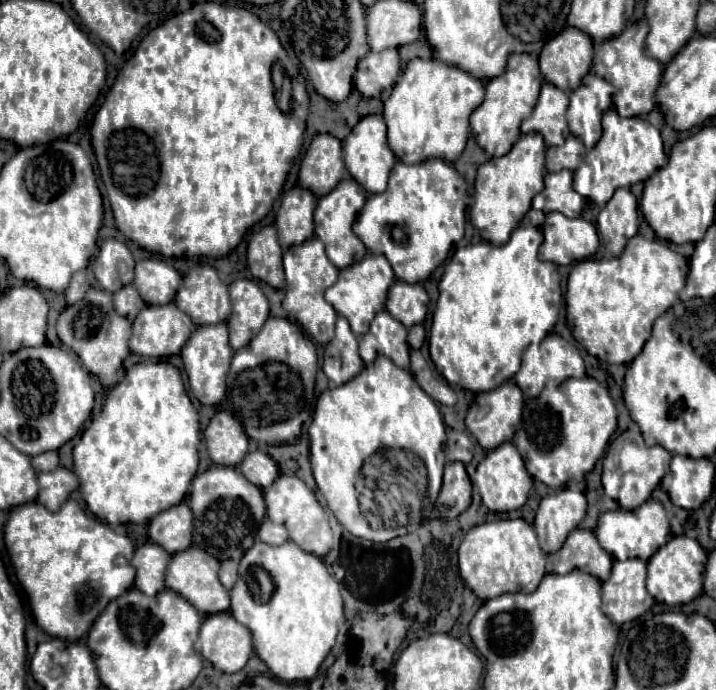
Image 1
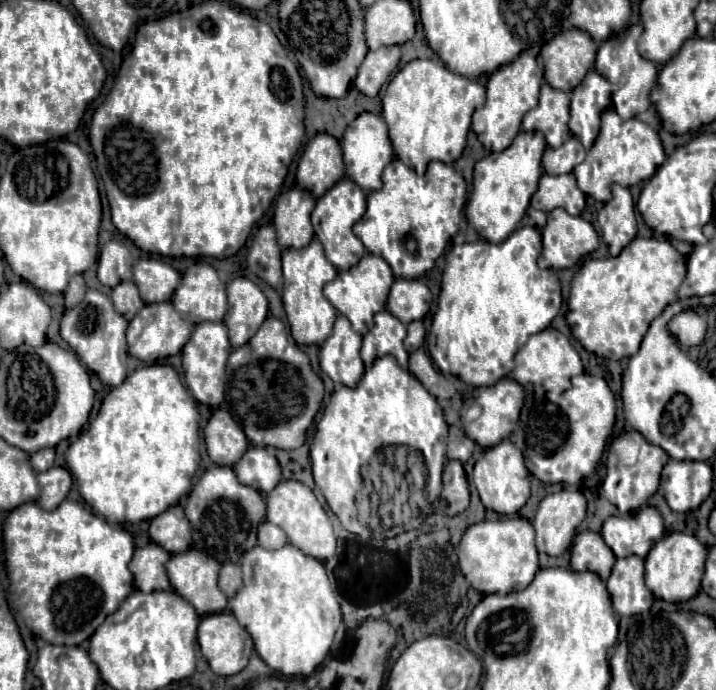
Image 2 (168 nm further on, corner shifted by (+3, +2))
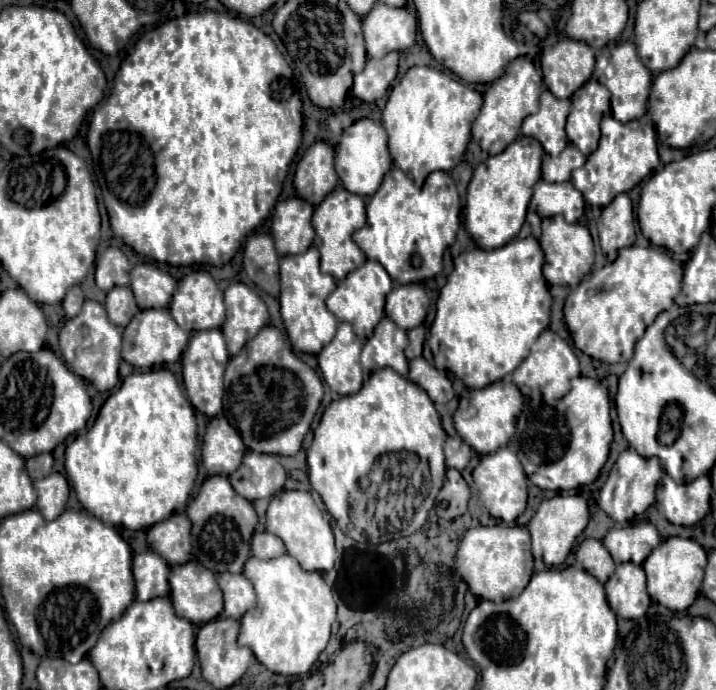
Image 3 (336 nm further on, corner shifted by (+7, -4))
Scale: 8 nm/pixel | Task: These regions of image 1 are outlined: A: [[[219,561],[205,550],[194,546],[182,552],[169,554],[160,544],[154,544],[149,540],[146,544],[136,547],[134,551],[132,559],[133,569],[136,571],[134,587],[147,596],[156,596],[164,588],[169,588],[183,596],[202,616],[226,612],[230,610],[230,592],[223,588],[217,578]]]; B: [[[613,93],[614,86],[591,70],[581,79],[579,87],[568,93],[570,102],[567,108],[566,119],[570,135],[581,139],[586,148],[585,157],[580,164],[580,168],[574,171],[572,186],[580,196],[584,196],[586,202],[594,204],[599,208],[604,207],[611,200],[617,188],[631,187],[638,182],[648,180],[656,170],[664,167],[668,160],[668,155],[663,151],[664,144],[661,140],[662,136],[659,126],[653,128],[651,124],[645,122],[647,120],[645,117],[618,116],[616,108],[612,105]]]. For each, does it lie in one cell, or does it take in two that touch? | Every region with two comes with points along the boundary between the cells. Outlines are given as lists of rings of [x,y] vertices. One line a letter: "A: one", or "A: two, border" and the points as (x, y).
A: two, border (172, 554), (163, 576), (166, 587)
B: two, border (612, 106), (601, 116), (600, 137), (593, 147), (586, 151)

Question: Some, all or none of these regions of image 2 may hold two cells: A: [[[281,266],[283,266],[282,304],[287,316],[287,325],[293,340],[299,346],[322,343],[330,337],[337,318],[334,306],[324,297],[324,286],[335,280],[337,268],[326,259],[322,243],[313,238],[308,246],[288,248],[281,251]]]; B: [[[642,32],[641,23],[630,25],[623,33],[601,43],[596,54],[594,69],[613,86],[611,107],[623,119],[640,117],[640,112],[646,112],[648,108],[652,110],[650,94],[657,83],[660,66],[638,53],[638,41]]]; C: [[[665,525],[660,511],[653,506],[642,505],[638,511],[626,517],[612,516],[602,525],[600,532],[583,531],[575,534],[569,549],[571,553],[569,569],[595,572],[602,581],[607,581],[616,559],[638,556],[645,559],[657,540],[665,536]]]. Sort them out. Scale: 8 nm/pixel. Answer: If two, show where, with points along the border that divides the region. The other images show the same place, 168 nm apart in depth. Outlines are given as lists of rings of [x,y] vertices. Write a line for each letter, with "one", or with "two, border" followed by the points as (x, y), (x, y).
A: one
B: one
C: two, border (599, 532), (603, 541), (616, 558)

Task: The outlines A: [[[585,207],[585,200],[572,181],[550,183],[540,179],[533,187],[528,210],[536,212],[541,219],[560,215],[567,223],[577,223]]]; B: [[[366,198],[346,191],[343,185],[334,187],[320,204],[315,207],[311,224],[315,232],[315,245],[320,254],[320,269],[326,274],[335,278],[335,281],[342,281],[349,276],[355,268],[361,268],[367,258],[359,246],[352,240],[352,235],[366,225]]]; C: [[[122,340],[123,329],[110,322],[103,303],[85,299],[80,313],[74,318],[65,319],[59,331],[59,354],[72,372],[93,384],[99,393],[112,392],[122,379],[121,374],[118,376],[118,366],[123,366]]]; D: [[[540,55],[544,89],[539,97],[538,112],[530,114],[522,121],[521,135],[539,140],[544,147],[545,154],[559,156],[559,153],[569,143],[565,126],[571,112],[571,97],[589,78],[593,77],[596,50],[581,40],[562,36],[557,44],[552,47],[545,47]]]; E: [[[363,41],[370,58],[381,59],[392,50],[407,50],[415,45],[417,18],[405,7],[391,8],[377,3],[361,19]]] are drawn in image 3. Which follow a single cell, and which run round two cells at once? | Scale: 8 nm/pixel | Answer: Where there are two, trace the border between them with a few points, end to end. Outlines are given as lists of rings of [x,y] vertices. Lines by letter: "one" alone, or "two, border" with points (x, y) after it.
A: one
B: one
C: one
D: two, border (544, 88), (547, 88), (559, 98), (570, 99)
E: one

